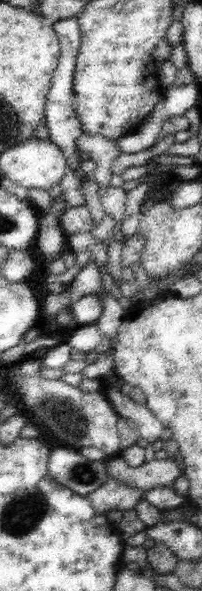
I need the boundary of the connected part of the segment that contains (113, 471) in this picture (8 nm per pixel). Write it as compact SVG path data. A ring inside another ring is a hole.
M114 456L105 460L106 475L126 486L135 486L140 490L152 490L158 487L173 487L175 480L182 472L173 457L168 459L146 461L133 467L122 456Z

